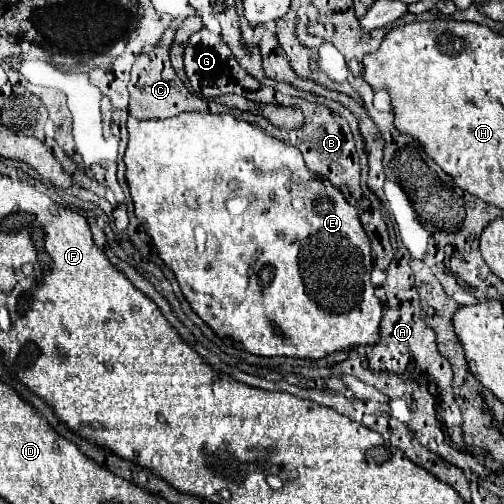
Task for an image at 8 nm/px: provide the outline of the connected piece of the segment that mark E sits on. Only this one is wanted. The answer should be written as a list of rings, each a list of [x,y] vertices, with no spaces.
[[[188,112],[162,120],[128,118],[128,148],[124,162],[136,218],[152,238],[162,262],[174,272],[190,308],[214,330],[218,338],[230,338],[238,348],[256,356],[292,356],[306,360],[320,360],[332,352],[348,350],[354,346],[378,344],[382,304],[374,294],[374,286],[370,284],[372,250],[370,240],[358,220],[358,210],[348,206],[338,188],[330,186],[306,168],[298,148],[282,144],[280,140],[264,134],[258,126],[246,124],[232,114]]]

